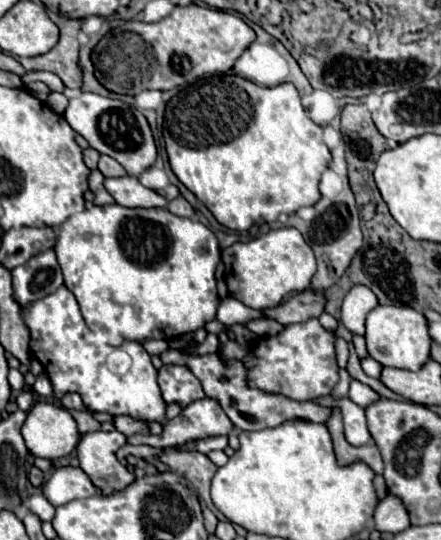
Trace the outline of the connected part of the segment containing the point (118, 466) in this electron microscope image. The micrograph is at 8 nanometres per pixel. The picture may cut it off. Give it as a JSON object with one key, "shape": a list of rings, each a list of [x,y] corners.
{"shape":[[[119,430],[87,432],[79,438],[79,464],[93,482],[99,482],[101,490],[121,490],[135,480],[135,476],[115,456],[115,452],[126,444],[127,436]]]}

